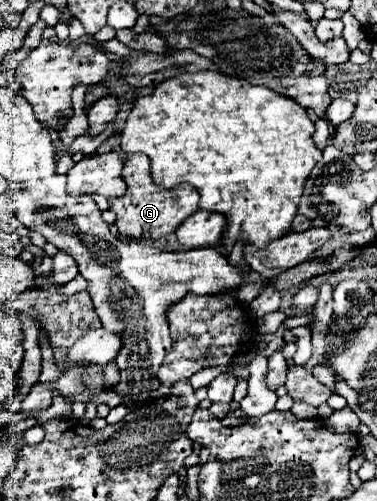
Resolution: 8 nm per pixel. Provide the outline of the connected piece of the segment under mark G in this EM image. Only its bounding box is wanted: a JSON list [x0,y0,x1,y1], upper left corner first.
[109,153,199,239]

